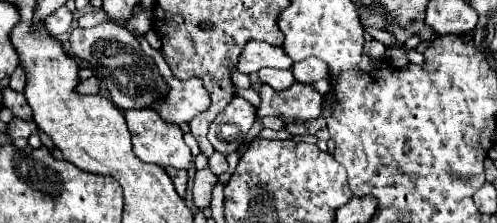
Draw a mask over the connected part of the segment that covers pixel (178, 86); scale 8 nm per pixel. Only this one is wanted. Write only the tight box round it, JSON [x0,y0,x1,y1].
[140,38,210,124]

